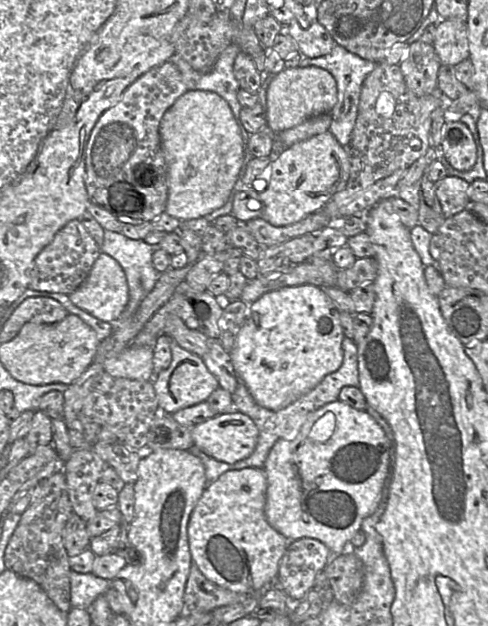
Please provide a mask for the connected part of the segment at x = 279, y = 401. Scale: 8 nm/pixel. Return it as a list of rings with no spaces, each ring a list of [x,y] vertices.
[[[310,284],[289,286],[265,293],[251,305],[251,309],[248,311],[248,319],[245,320],[230,355],[235,372],[242,378],[255,402],[266,409],[278,411],[287,407],[302,395],[310,392],[326,375],[335,372],[341,367],[343,362],[342,342],[344,337],[340,321],[340,311],[322,288]]]

